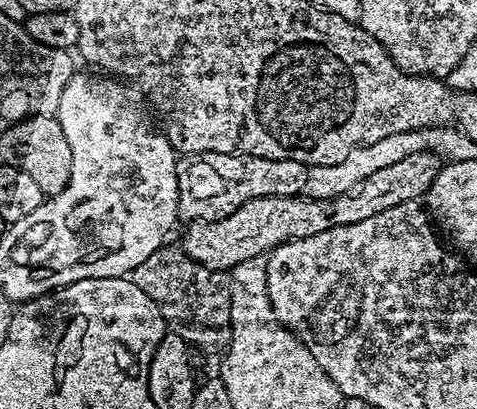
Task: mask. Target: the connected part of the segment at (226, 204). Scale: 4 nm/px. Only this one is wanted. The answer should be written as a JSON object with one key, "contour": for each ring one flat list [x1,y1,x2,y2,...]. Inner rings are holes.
{"contour":[[240,157,240,169,233,173,204,173,195,177,192,173,184,173,178,183,180,198,179,216,185,217,185,222,216,221,219,217,230,215,242,203,259,197,294,197,303,194,308,189,309,166,291,161,290,159,262,159,261,157]]}

